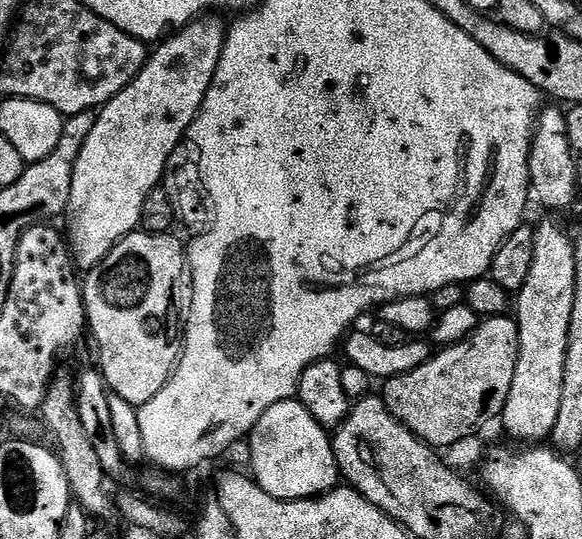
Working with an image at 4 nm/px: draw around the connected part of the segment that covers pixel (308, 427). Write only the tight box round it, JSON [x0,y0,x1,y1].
[249,402,339,499]

